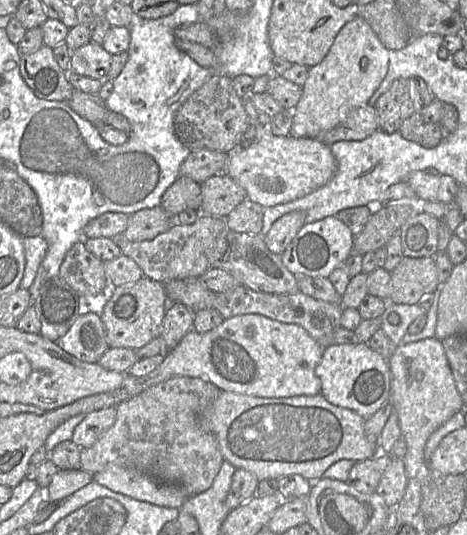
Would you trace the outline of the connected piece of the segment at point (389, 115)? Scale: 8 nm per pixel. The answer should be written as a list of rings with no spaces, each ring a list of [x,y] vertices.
[[[419,77],[399,78],[376,101],[378,131],[397,132],[401,124],[414,112],[421,114],[435,96]]]

